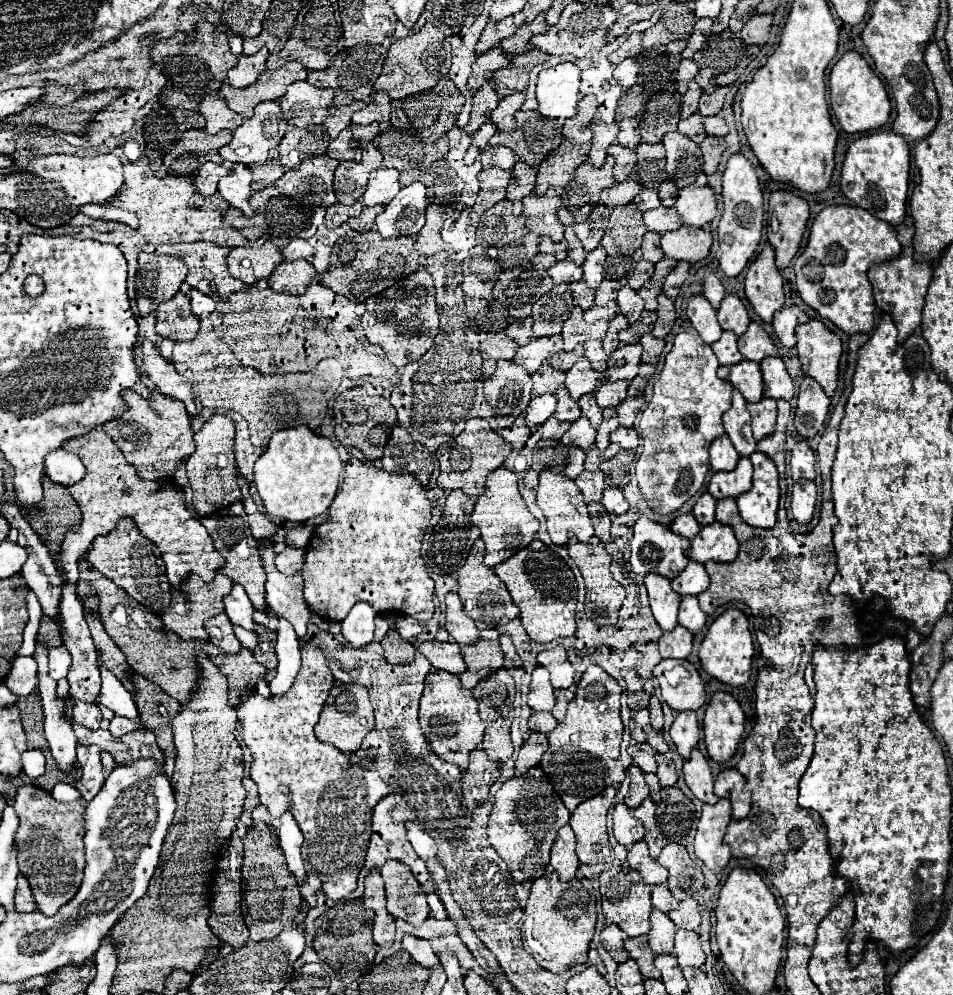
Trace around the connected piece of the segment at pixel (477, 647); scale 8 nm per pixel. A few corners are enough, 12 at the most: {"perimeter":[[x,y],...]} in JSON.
{"perimeter":[[499,641],[461,647],[467,671],[459,679],[473,689],[503,667]]}

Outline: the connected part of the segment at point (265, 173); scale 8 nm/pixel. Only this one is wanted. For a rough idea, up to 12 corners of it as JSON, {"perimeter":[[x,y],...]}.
{"perimeter":[[279,151],[269,153],[267,163],[251,165],[253,189],[273,185],[285,173]]}

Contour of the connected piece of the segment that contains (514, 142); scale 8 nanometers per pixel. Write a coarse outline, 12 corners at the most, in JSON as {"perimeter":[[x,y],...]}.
{"perimeter":[[517,111],[517,129],[493,135],[521,161],[539,163],[563,141],[565,119]]}

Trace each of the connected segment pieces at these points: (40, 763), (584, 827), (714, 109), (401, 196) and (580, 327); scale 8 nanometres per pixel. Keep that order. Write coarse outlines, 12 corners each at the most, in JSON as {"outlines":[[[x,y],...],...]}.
{"outlines":[[[39,749],[23,753],[23,771],[31,778],[43,775],[45,755]],[[615,789],[581,803],[569,825],[581,863],[603,863]],[[717,87],[711,95],[701,95],[699,113],[717,115],[729,87]],[[423,183],[403,187],[375,219],[383,237],[425,225]],[[573,307],[561,335],[565,351],[587,339],[603,339],[609,321],[585,323],[583,309]]]}

